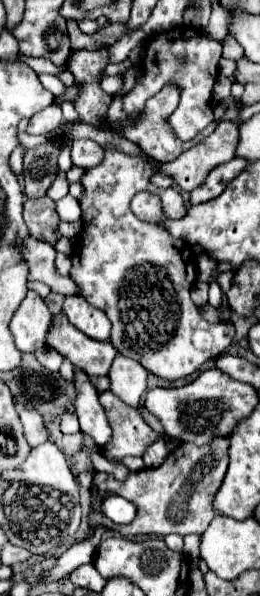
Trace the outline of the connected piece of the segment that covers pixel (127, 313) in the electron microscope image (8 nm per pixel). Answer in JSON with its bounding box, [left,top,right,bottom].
[70,148,234,380]

